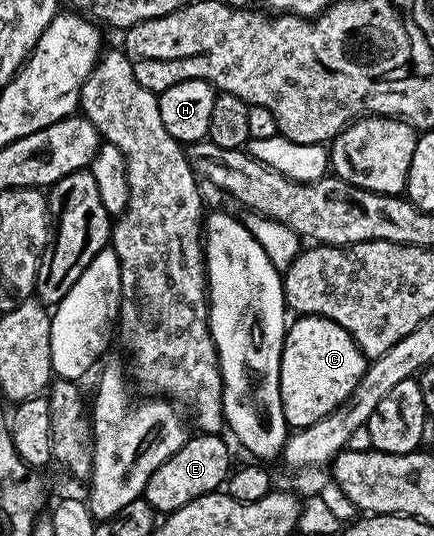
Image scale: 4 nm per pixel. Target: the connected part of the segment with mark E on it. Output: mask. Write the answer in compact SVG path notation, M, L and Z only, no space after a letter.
M196 433L187 439L146 481L146 489L142 498L147 501L157 513L177 511L182 505L194 501L198 497L210 494L211 491L220 491L225 486L230 474L228 467L228 447L220 440L216 433Z

